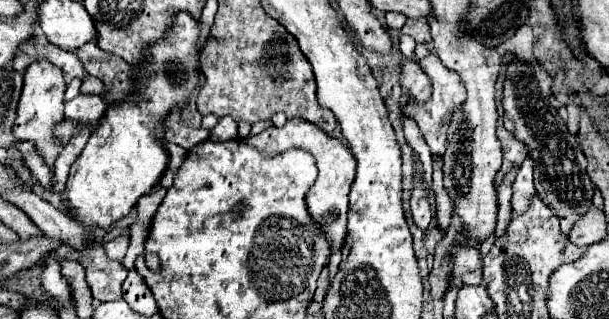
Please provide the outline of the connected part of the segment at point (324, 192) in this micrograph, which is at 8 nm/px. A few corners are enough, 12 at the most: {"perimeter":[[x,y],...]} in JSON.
{"perimeter":[[299,118],[245,142],[265,156],[313,154],[319,176],[305,196],[331,254],[347,234],[351,150]]}

